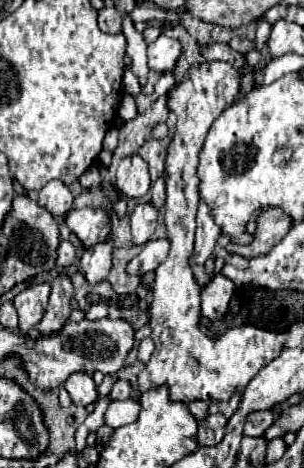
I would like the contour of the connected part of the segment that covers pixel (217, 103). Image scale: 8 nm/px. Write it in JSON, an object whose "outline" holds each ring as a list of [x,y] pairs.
{"outline":[[[203,62],[193,66],[187,80],[169,94],[169,108],[177,114],[177,132],[169,144],[169,156],[165,162],[167,200],[165,200],[165,224],[171,250],[165,262],[155,270],[153,302],[151,302],[151,338],[155,352],[139,374],[137,394],[169,384],[171,400],[175,402],[225,402],[235,392],[241,392],[257,372],[279,356],[287,340],[287,332],[261,330],[257,326],[237,326],[218,338],[209,338],[199,330],[199,296],[201,286],[195,282],[189,266],[193,240],[195,240],[195,214],[199,202],[199,150],[203,148],[211,122],[235,102],[239,92],[239,72],[229,62]]]}

